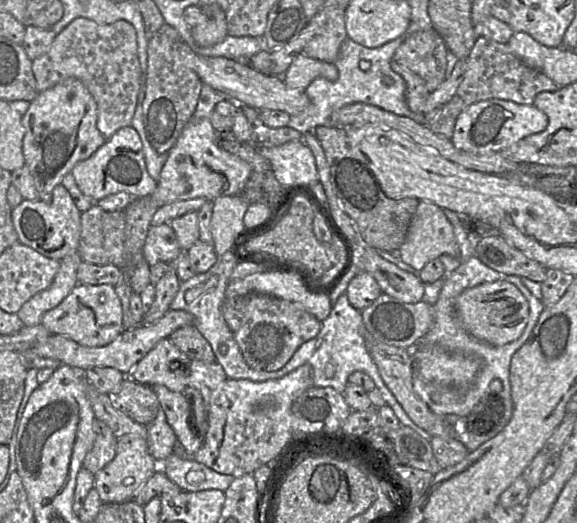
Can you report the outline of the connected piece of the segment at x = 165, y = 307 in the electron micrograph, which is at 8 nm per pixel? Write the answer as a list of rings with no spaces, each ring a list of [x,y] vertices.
[[[174,264],[155,285],[155,299],[150,309],[144,313],[141,324],[151,324],[160,319],[170,308],[170,304],[179,290],[179,280]]]

